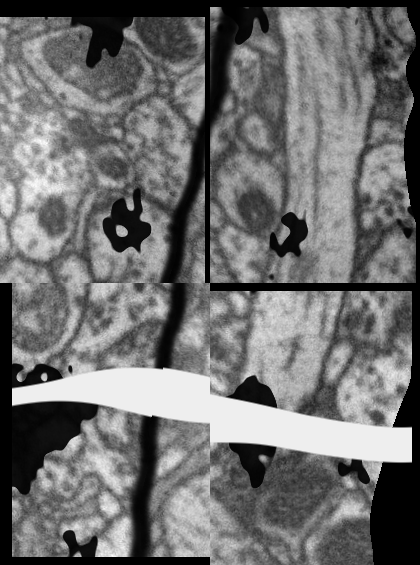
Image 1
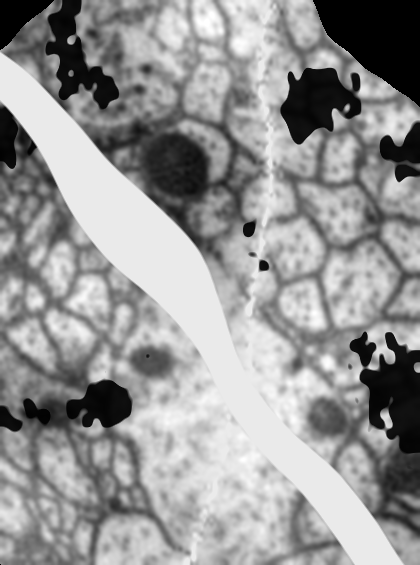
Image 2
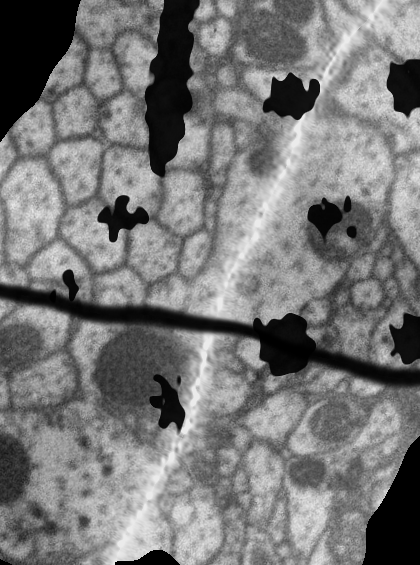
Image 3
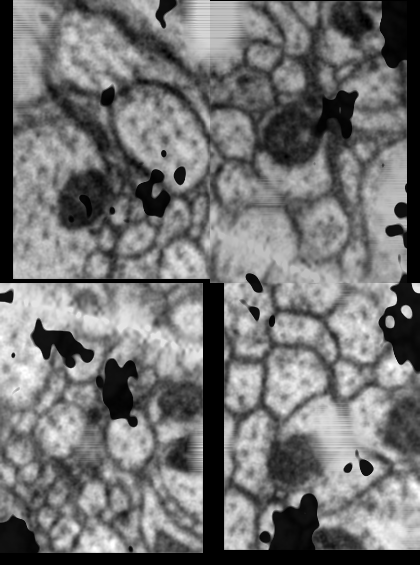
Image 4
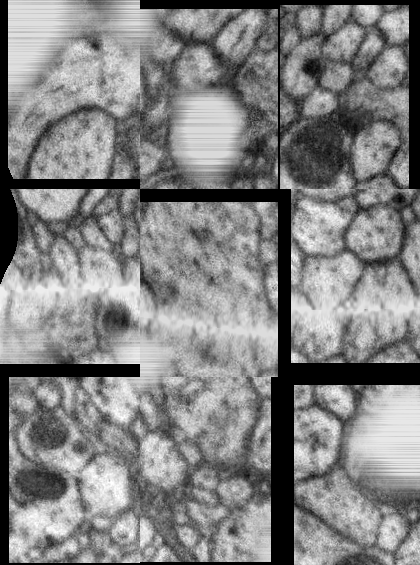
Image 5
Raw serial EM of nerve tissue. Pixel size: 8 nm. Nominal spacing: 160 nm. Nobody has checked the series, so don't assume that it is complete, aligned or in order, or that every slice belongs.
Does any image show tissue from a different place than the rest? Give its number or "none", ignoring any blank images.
1

